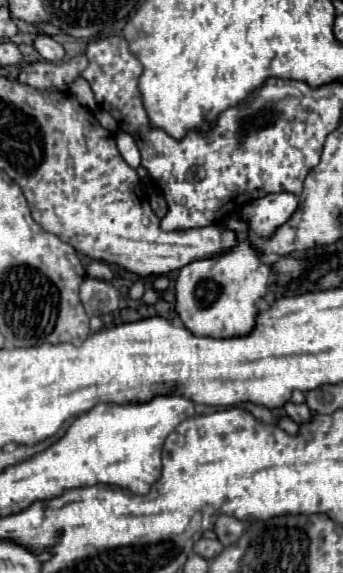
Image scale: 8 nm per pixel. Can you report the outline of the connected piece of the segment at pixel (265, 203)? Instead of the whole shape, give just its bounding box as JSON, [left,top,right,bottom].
[241,193,299,239]

